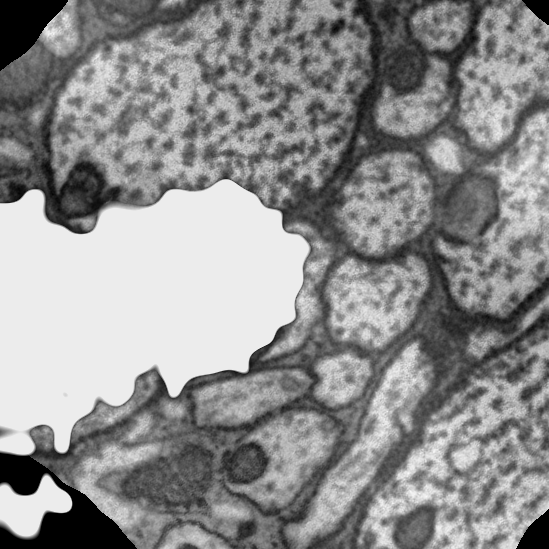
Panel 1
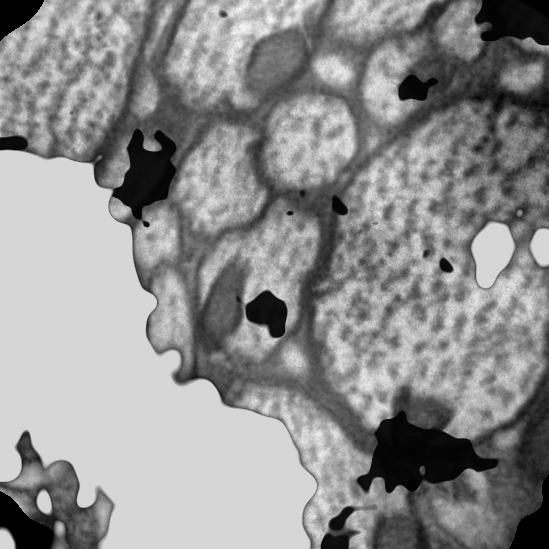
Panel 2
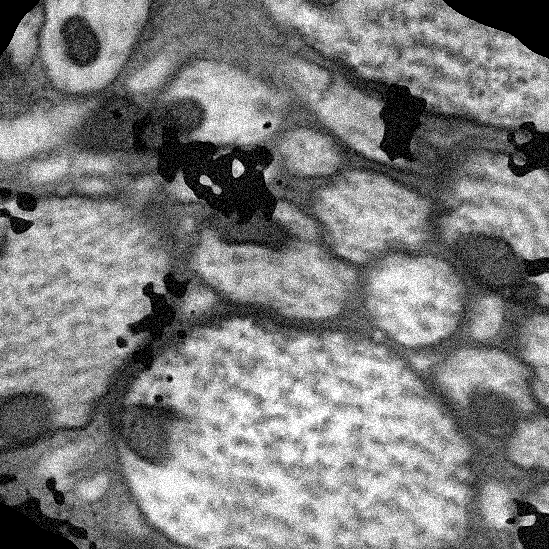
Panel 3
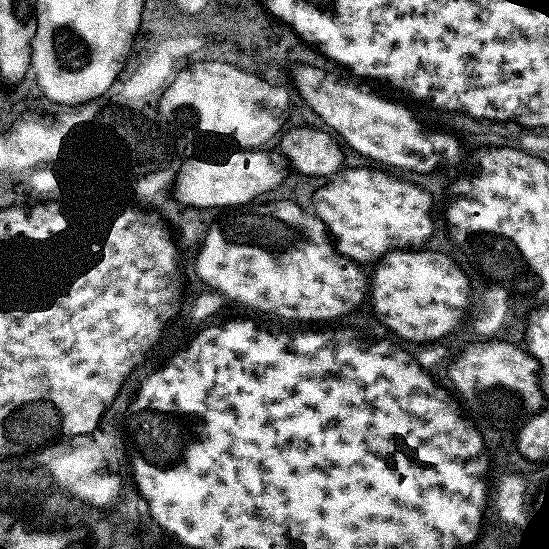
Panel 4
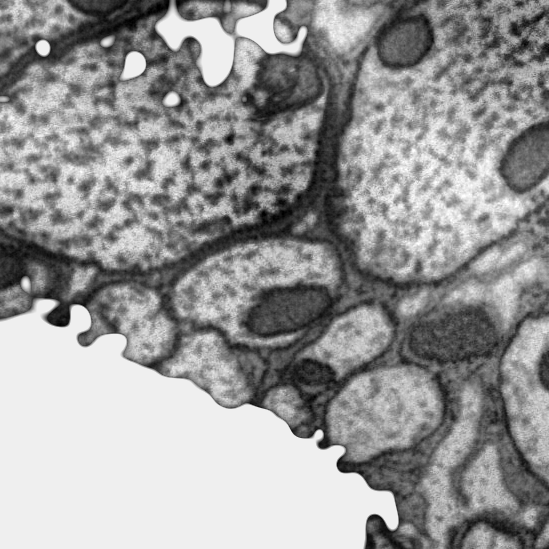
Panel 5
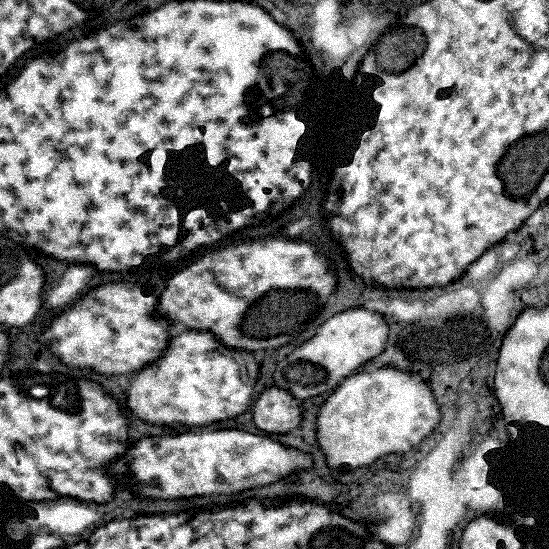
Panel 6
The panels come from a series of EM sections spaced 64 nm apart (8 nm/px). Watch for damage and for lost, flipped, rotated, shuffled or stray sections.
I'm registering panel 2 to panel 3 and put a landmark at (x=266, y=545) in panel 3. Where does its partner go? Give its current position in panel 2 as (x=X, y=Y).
(x=543, y=305)

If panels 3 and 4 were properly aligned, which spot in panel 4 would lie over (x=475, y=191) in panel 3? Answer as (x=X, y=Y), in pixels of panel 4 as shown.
(x=472, y=184)

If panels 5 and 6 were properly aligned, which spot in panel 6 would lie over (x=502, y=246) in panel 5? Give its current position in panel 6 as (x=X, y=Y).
(x=502, y=247)

